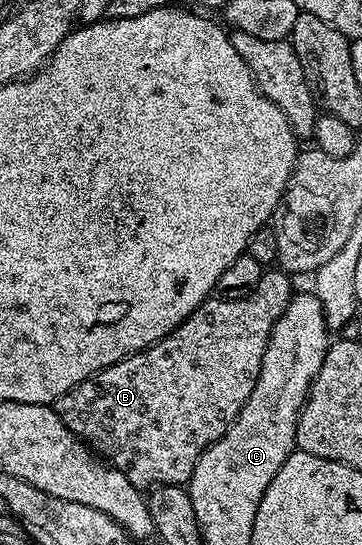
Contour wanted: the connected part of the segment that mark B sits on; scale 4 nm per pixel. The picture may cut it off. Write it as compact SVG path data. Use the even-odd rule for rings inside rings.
M267 270L261 282L257 282L257 290L246 298L207 299L177 326L177 330L165 334L165 338L153 346L113 366L105 366L105 370L85 378L72 392L61 394L53 405L55 412L73 435L112 468L121 470L121 474L140 490L150 490L160 484L186 485L199 455L229 431L237 414L241 414L241 406L245 406L249 394L253 394L269 334L292 298L291 280L292 277L282 270Z

